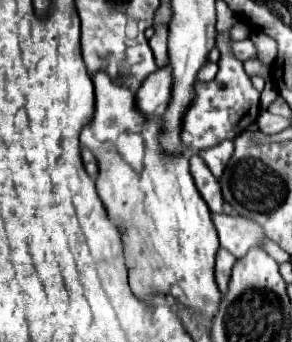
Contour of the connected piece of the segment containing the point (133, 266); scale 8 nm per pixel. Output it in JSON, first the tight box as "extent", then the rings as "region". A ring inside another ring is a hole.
{"extent":[80,70,222,320],"region":[[[100,70],[92,74],[92,82],[94,114],[92,120],[82,128],[80,142],[98,154],[100,172],[96,178],[96,190],[100,200],[106,204],[108,218],[118,226],[118,230],[122,230],[132,292],[140,300],[150,300],[150,294],[162,294],[168,300],[194,308],[212,320],[222,300],[214,282],[214,258],[220,244],[212,224],[212,214],[194,186],[188,158],[162,158],[162,150],[158,150],[158,126],[162,126],[162,118],[146,122],[146,118],[134,110],[136,94],[130,88],[122,86],[118,80],[112,80],[110,74]]]}

